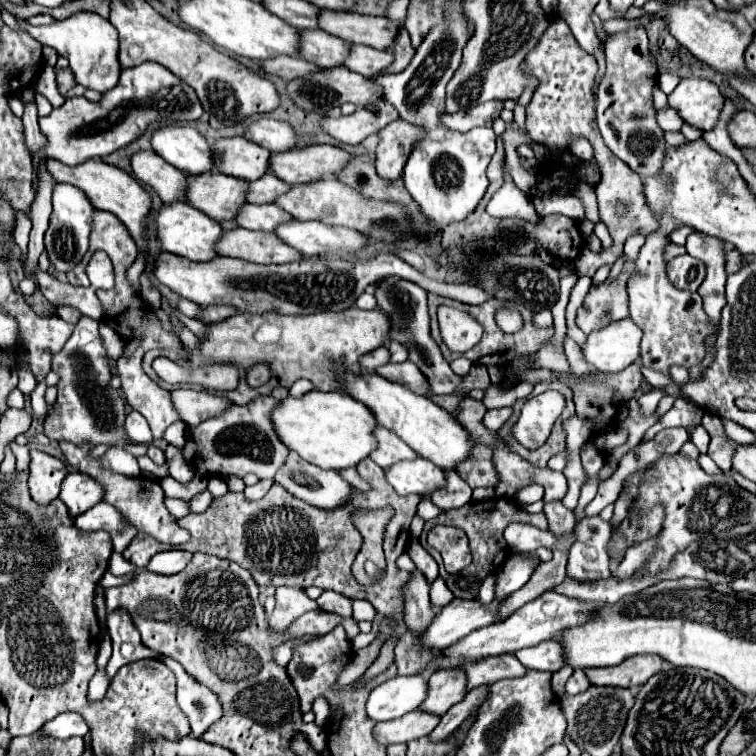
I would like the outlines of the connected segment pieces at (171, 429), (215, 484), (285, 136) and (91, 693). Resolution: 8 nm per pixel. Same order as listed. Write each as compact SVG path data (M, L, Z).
M174 422L172 426L168 426L164 440L168 440L168 444L180 448L180 446L184 446L186 436L188 436L188 426L184 422Z
M210 476L208 478L208 490L212 496L222 496L228 492L228 486L226 486L226 480L224 478L218 478L218 476Z
M260 118L248 126L246 140L260 144L262 148L274 152L284 152L296 146L296 132L290 124L272 118Z
M98 670L94 674L94 678L90 680L90 688L88 688L88 700L90 702L98 702L106 696L106 690L108 690L108 678L106 678L106 672L104 670Z

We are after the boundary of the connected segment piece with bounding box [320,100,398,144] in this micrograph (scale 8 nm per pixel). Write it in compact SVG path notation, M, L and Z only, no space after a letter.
M380 100L380 106L376 112L360 108L350 116L338 116L338 118L326 116L326 118L322 118L320 128L326 134L330 134L332 138L336 138L338 142L360 144L364 138L380 132L384 126L388 126L396 118L398 118L396 108L392 108L388 102Z

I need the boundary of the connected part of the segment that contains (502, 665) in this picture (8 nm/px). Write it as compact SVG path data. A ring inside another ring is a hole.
M514 654L504 656L492 656L482 662L476 662L474 666L466 666L466 678L468 678L468 692L482 684L491 685L500 678L520 678L526 674L526 668L518 662Z

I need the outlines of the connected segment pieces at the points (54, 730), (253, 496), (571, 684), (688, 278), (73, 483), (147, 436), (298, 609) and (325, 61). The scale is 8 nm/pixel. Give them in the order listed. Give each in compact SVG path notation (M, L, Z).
M76 712L60 714L54 720L46 722L42 730L38 730L40 736L54 736L54 738L60 738L60 740L68 740L72 736L86 736L86 732L88 732L88 724Z
M260 480L258 484L248 486L244 490L244 496L246 496L246 500L260 500L270 490L270 486L272 486L272 480Z
M574 670L574 674L566 682L566 694L570 694L570 696L580 694L580 692L588 690L588 686L590 686L590 682L588 682L584 670Z
M684 254L668 262L668 276L678 288L696 292L698 286L704 282L706 268L704 268L704 262L700 262L698 258Z
M70 472L62 482L60 500L68 506L70 516L78 516L98 504L104 496L100 484L96 484L90 476L80 472Z
M132 410L132 412L128 414L128 418L126 418L124 428L126 428L126 432L128 432L128 436L130 436L130 440L132 440L134 444L150 444L150 442L152 442L150 426L148 426L146 418L144 418L140 412Z
M276 588L276 608L270 614L270 632L282 634L290 628L290 624L310 610L320 610L314 600L304 594L302 588Z
M304 28L298 30L300 34L300 46L298 54L320 66L320 68L332 68L332 66L342 66L346 56L348 56L348 44L324 30L318 28Z

